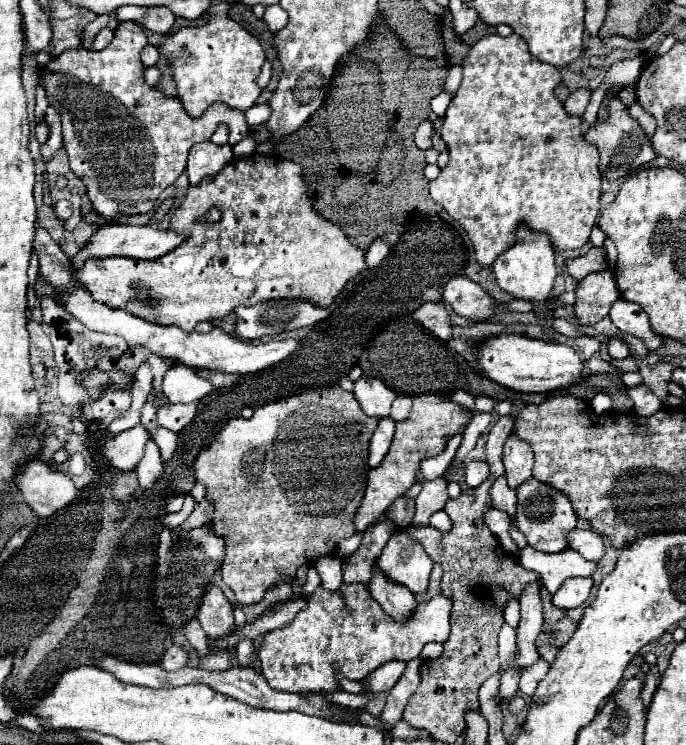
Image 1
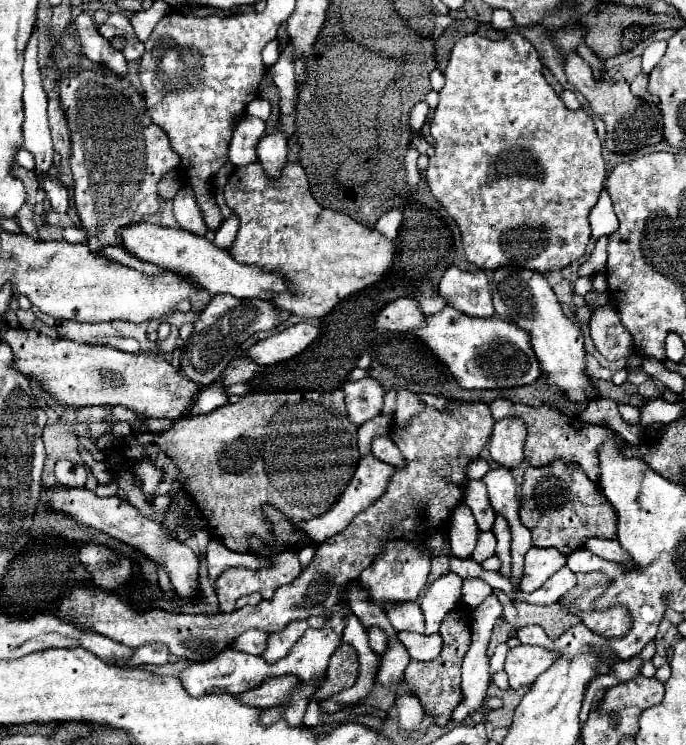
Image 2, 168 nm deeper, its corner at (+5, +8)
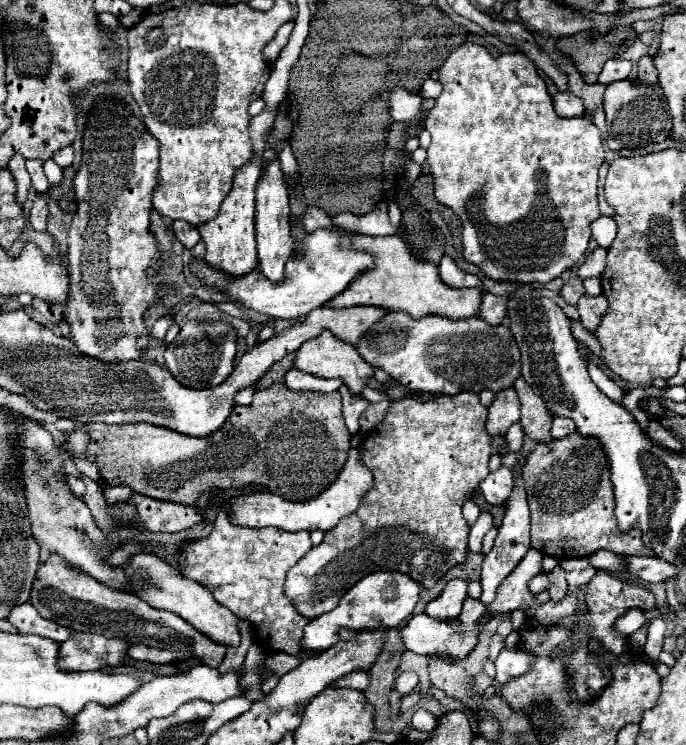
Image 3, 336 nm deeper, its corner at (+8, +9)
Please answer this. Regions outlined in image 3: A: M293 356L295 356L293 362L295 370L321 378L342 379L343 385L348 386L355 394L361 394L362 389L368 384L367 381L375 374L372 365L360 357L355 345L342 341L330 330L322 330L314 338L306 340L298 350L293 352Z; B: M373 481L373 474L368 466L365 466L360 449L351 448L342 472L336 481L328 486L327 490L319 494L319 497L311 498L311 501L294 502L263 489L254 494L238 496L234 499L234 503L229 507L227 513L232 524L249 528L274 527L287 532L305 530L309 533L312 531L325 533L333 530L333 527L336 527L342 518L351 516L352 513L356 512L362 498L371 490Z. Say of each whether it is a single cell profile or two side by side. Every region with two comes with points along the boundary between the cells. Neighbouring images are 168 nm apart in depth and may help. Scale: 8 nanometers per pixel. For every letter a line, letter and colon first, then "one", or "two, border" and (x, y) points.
A: one
B: one

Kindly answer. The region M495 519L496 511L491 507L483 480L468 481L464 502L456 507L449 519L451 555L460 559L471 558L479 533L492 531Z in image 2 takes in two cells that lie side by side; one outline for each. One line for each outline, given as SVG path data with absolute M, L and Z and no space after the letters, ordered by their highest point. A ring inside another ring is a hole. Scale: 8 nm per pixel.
M483 480L467 482L464 492L464 502L468 505L480 532L492 531L496 519L496 511L491 507L485 483Z
M461 502L449 519L448 538L451 544L451 555L460 559L471 558L479 533L480 530L471 509L465 502Z

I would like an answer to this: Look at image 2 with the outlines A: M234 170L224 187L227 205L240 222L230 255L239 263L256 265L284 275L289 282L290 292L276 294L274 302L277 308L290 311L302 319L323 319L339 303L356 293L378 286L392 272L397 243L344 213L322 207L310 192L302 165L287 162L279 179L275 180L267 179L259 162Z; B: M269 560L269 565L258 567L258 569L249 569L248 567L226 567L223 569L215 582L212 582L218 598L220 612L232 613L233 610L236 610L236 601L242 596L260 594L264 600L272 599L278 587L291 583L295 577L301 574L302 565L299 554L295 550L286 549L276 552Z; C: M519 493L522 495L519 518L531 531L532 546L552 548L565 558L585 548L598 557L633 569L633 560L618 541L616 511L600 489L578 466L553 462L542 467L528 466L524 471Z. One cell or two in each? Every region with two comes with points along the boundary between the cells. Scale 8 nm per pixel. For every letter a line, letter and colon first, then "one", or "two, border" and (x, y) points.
A: one
B: one
C: two, border (616, 539), (592, 536), (584, 543), (584, 547)

